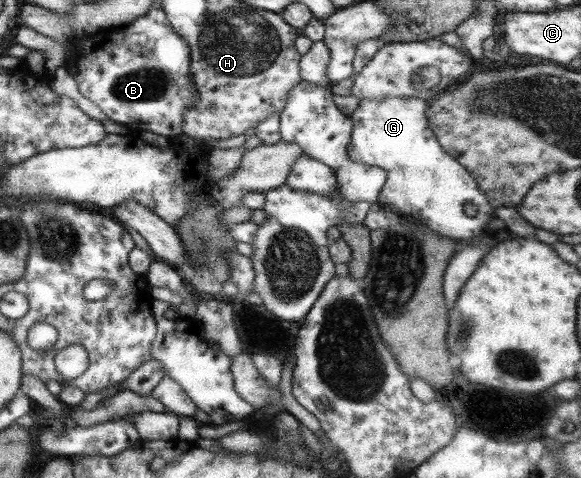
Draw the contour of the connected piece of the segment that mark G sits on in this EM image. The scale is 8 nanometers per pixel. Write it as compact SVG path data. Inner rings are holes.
M385 97L382 101L370 101L370 99L361 99L357 108L349 115L351 119L351 124L353 129L351 130L350 135L350 147L347 148L347 154L349 154L349 160L353 162L361 162L364 164L369 164L375 167L380 168L383 172L386 173L386 180L384 185L380 190L378 195L379 201L378 205L389 205L395 207L398 213L400 214L400 220L409 219L410 221L421 222L429 230L433 230L438 236L449 237L450 240L478 240L482 238L489 238L489 232L486 228L489 222L493 222L493 218L496 218L495 213L493 213L493 207L489 205L486 197L481 193L477 187L477 182L474 180L472 175L467 175L466 169L463 169L457 161L453 161L445 151L441 151L441 146L437 141L436 137L433 135L431 129L429 129L427 117L425 117L427 103L419 98L409 97L409 98L397 98L397 97ZM465 205L473 205L475 209L475 215L469 217L463 212L463 207Z

